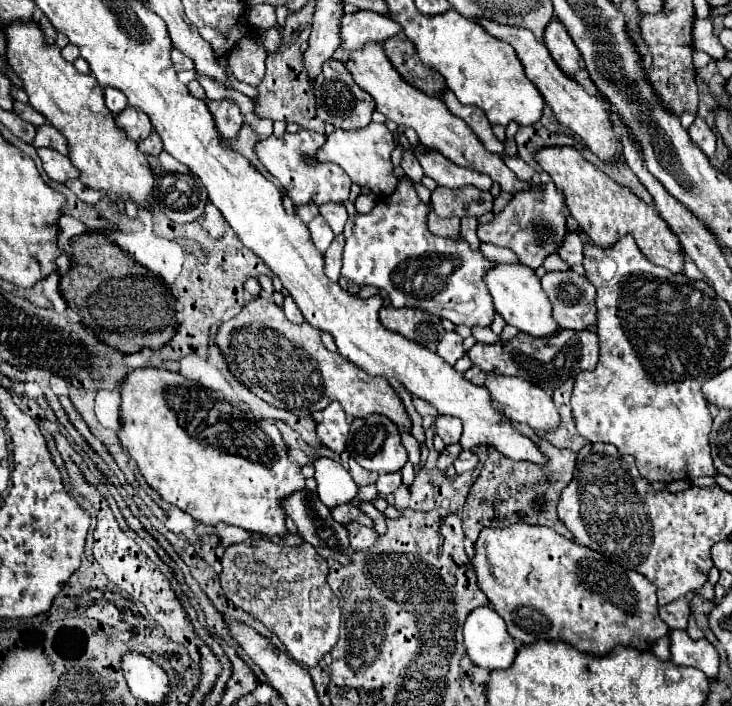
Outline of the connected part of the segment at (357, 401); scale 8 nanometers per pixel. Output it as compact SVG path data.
M264 296L250 300L240 314L226 324L226 330L216 332L214 342L232 376L274 408L290 410L298 416L310 416L336 400L344 406L348 416L364 418L376 412L388 416L398 426L410 428L404 404L388 380L372 378L344 356L328 352L322 344L320 330L308 322L290 322L284 316L284 310Z

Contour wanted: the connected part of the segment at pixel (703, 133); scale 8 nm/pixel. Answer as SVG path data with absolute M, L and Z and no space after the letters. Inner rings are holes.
M696 118L696 122L688 130L692 144L696 144L708 158L714 156L716 152L716 134L708 128L708 124L702 118Z

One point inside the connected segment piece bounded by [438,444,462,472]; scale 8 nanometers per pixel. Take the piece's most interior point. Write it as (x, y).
(449, 455)

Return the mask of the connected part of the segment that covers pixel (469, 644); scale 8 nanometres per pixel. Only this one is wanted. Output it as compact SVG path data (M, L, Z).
M480 606L468 614L464 646L470 660L486 670L508 668L516 656L516 644L506 632L504 620L490 606Z

